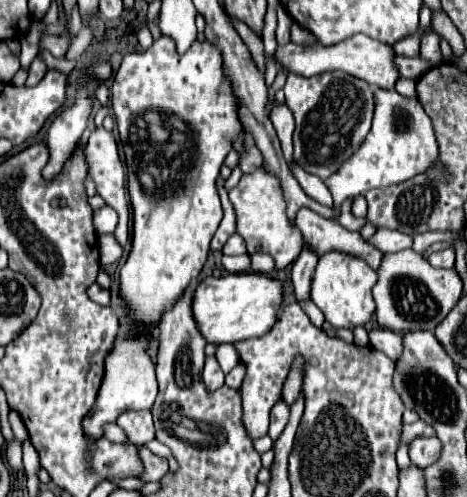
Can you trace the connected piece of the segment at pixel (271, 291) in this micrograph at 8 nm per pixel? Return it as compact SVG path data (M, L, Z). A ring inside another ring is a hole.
M252 272L228 274L220 278L210 276L202 280L194 290L192 314L202 338L206 338L208 344L220 346L226 342L234 344L238 340L266 334L276 322L280 302L282 286L278 280L272 280L268 276Z

